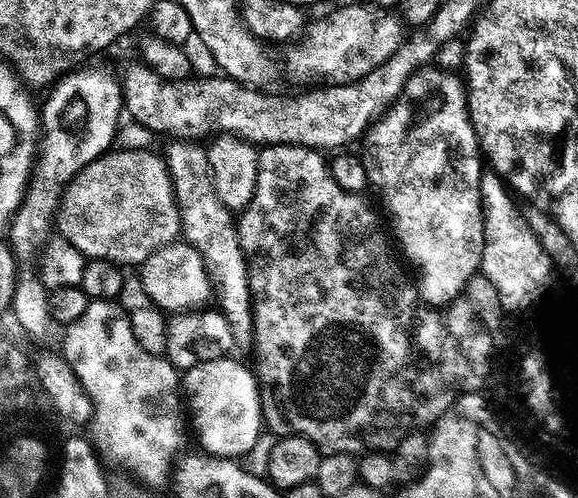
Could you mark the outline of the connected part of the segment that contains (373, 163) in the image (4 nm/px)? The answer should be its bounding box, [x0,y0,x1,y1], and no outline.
[363,67,485,307]

